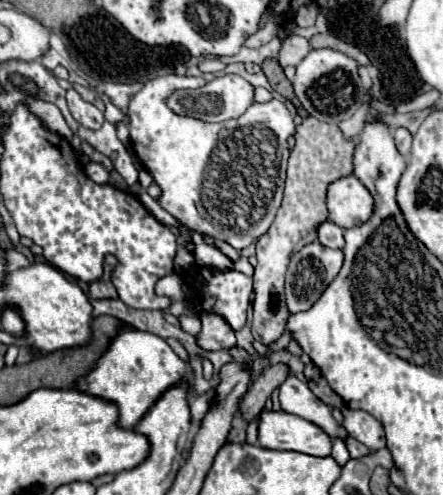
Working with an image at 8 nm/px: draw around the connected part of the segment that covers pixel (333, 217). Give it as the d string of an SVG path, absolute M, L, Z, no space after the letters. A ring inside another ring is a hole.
M349 175L329 185L327 209L329 221L343 229L351 229L371 217L373 197L355 175Z

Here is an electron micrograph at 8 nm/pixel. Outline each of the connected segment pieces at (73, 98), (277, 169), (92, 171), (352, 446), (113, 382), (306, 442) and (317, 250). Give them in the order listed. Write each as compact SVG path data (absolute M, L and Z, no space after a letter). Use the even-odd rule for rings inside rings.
M69 89L67 91L67 103L69 103L69 109L71 109L71 115L87 129L99 129L105 121L103 113L93 105L93 103L87 103L81 99L81 95L75 91L75 89Z
M165 75L165 77L157 77L157 79L151 79L149 83L145 83L145 87L131 99L129 107L131 107L131 117L129 117L129 133L131 133L131 147L133 147L133 153L137 155L137 159L141 161L141 165L153 175L153 179L157 181L157 185L161 187L161 199L159 199L159 205L163 209L167 209L175 219L179 219L179 223L185 227L181 229L181 235L179 235L179 251L177 251L177 259L175 259L175 269L181 273L181 271L187 271L191 265L187 265L187 249L185 249L185 239L187 239L187 229L193 229L197 233L207 233L211 237L217 237L221 241L227 241L231 247L235 247L237 251L241 251L243 247L251 245L253 241L257 241L273 223L275 219L275 213L281 205L281 197L283 197L283 187L285 187L285 169L287 169L287 159L289 159L289 149L287 149L287 137L291 133L295 133L295 123L293 123L293 115L289 113L289 109L285 107L285 103L273 99L269 103L253 103L239 119L231 119L231 121L223 121L223 123L205 123L205 121L199 121L199 119L193 119L193 117L181 117L181 115L175 115L169 105L167 105L167 97L173 95L177 89L193 89L193 87L201 87L203 85L203 77L179 77L179 75Z
M89 163L89 165L85 167L85 173L87 173L95 183L107 183L107 179L109 179L109 173L107 173L107 169L105 169L101 163Z
M353 437L347 439L347 449L349 449L349 453L351 453L353 459L361 459L361 457L365 457L365 455L371 455L371 449L369 449L367 445L355 441Z
M121 329L95 369L77 381L77 389L113 401L119 407L119 425L125 429L133 429L169 387L191 387L189 363L183 361L165 339L131 329Z
M265 411L259 423L259 445L297 451L313 457L331 455L331 437L317 425L285 411Z
M313 241L305 245L289 263L287 279L285 279L285 295L287 295L287 307L291 313L301 313L313 307L313 303L323 295L323 291L329 287L329 283L337 277L339 269L343 265L343 251L341 249L329 249L323 247L319 241Z

